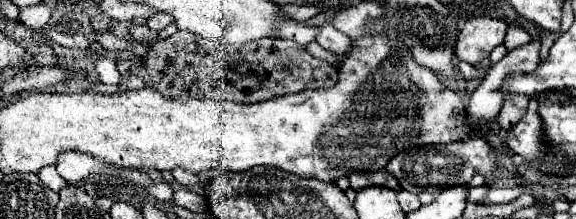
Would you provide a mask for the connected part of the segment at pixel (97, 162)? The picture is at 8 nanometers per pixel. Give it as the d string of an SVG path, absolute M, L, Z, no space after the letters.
M65 151L57 159L57 173L67 181L67 183L81 183L93 173L117 173L117 175L127 175L125 169L117 169L103 159L93 159L91 155L79 153L79 151Z

